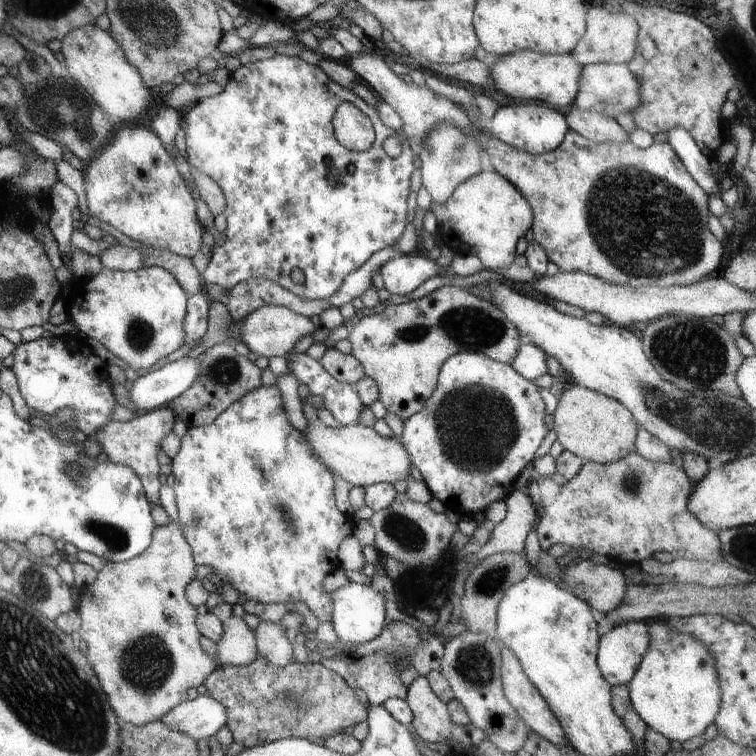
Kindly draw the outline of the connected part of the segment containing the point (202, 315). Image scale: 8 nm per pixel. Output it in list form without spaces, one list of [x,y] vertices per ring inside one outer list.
[[[203,290],[188,296],[183,320],[184,344],[203,337],[208,322],[209,304],[210,301]]]

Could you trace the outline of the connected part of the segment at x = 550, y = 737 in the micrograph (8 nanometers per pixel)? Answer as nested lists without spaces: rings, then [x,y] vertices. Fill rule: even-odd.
[[[502,646],[500,653],[501,656],[501,683],[502,690],[505,699],[509,702],[510,706],[513,706],[518,717],[522,719],[525,726],[528,727],[535,735],[538,735],[546,742],[553,744],[555,747],[564,747],[565,749],[572,747],[568,743],[568,739],[565,737],[561,726],[558,724],[557,718],[551,713],[549,706],[546,705],[545,700],[541,698],[535,686],[525,677],[517,658],[513,654]]]

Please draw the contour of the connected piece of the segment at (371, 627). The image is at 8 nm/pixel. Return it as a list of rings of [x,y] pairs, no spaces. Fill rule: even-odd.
[[[349,583],[330,592],[330,595],[334,602],[334,610],[330,623],[333,625],[333,629],[340,642],[343,644],[358,643],[361,645],[380,635],[387,624],[385,596],[382,591],[374,590],[369,585]]]

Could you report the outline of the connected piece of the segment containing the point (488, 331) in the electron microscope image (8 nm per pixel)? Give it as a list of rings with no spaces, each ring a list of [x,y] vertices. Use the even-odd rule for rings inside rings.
[[[455,283],[433,290],[431,294],[403,304],[386,304],[371,316],[358,316],[349,324],[348,341],[353,356],[364,371],[364,377],[371,378],[378,387],[378,400],[386,411],[402,422],[423,408],[425,400],[435,389],[438,373],[443,362],[460,351],[479,352],[497,363],[509,365],[518,347],[522,344],[517,328],[501,310],[492,303],[469,294],[465,287]]]

